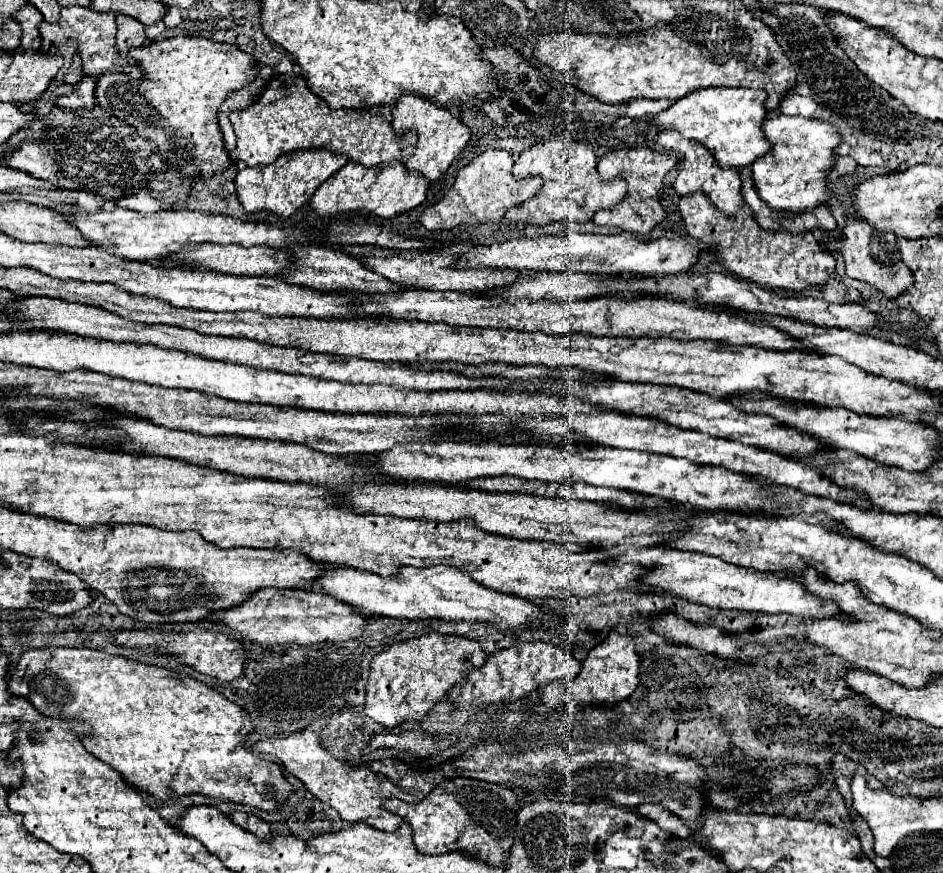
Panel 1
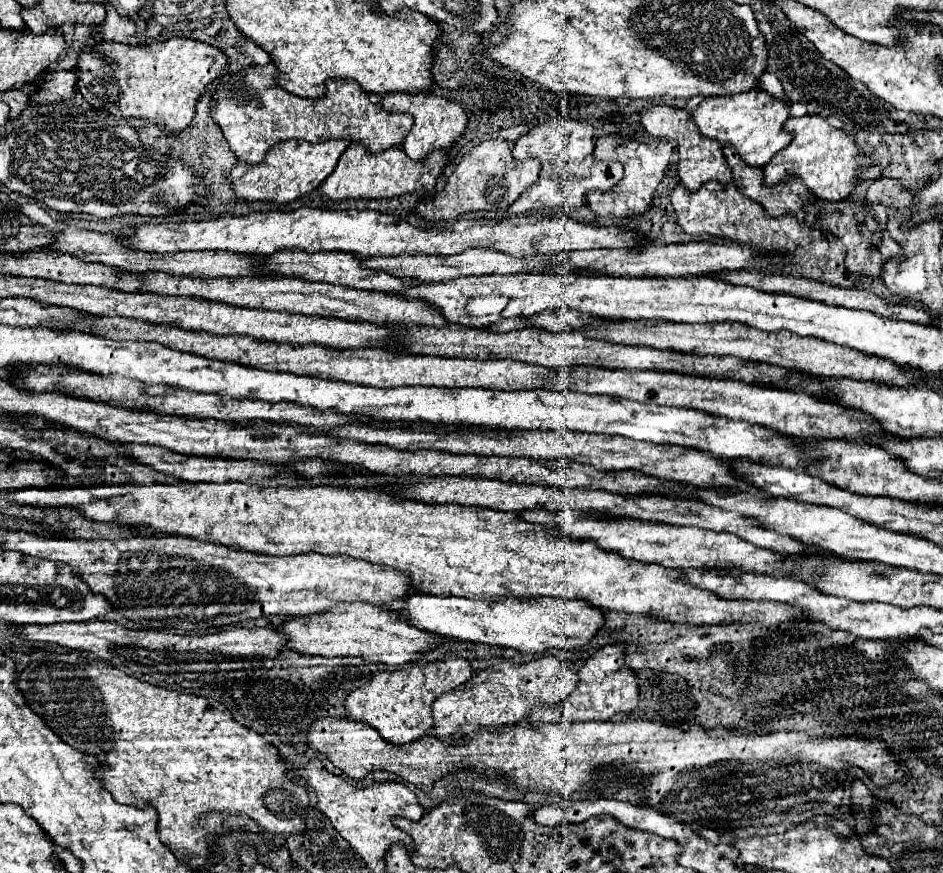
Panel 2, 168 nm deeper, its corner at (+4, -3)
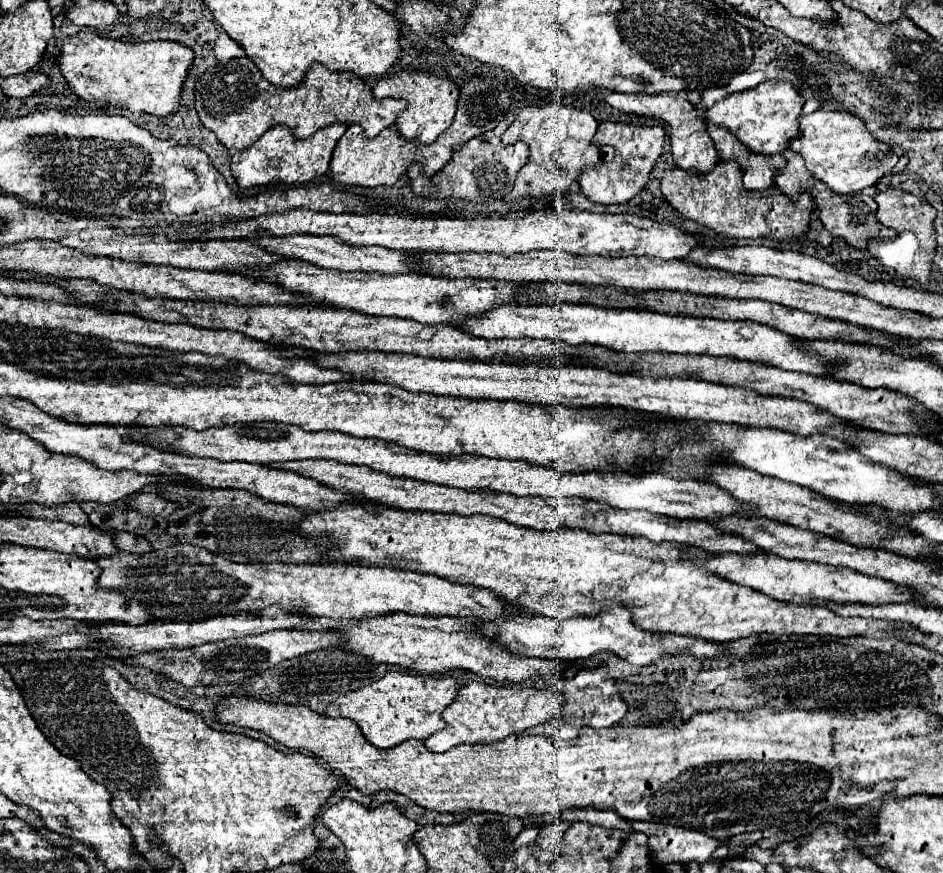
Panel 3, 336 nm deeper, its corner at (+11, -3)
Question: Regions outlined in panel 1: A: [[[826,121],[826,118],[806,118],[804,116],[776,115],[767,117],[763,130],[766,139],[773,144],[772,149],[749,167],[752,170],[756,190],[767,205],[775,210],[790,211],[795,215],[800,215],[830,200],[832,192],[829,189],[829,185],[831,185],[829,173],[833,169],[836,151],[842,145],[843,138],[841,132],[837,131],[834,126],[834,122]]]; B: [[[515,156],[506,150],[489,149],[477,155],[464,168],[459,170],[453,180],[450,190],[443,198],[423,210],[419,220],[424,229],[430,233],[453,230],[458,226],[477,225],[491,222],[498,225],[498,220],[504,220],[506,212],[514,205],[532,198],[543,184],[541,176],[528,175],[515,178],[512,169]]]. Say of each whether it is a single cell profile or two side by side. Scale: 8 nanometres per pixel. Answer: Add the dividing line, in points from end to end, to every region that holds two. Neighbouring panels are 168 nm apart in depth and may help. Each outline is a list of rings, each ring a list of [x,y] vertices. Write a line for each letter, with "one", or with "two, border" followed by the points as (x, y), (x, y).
A: one
B: one

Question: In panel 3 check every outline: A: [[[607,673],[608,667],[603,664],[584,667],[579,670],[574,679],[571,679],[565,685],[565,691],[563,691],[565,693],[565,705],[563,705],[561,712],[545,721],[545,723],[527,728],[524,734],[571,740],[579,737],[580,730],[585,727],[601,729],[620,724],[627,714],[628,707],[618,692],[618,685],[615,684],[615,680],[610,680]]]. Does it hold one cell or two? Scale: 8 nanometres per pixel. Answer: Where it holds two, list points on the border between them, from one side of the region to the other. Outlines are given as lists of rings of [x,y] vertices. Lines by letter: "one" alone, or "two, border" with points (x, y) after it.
A: one

